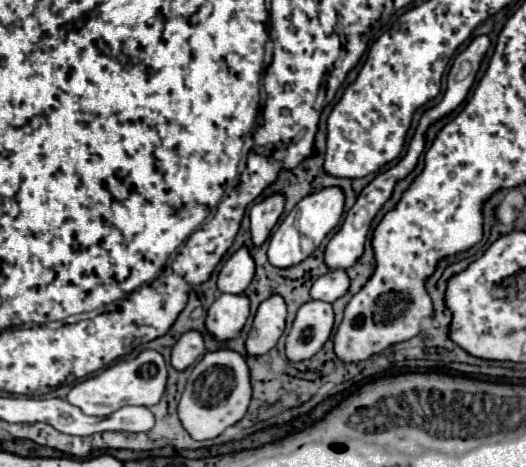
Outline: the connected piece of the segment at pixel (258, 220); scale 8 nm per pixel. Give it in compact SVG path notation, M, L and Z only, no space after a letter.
M273 194L265 198L261 204L255 204L249 212L251 218L251 242L255 248L263 246L263 242L269 238L273 226L277 224L281 212L283 212L285 198L279 194Z

